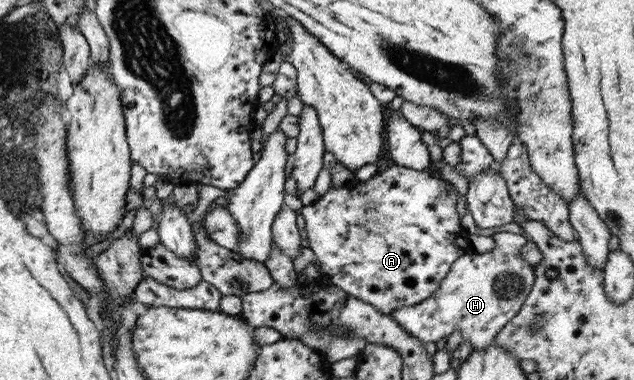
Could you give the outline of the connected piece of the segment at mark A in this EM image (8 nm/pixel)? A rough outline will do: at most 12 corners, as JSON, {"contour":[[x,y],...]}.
{"contour":[[392,164],[302,206],[327,282],[389,315],[469,233],[458,191]]}

